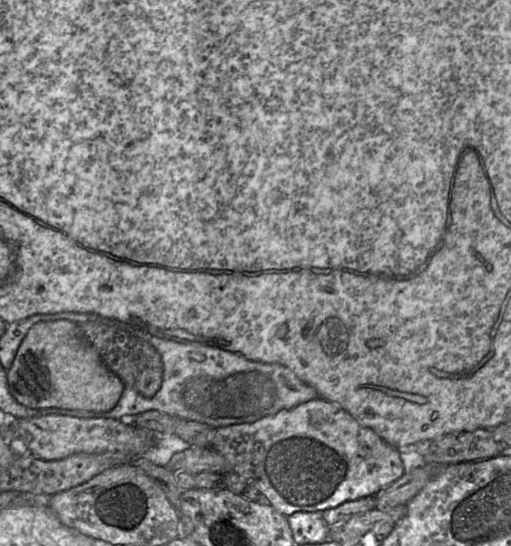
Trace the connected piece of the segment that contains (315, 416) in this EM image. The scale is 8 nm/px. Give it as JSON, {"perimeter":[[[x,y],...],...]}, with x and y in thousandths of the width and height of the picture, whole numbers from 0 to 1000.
{"perimeter":[[[626,727],[587,740],[571,749],[552,751],[538,760],[517,764],[501,773],[423,784],[411,821],[432,832],[448,848],[454,863],[477,875],[487,892],[503,896],[515,907],[517,919],[524,921],[540,936],[562,947],[577,938],[632,938],[681,918],[732,908],[777,881],[793,866],[783,839],[783,824],[753,810],[728,786],[706,778],[689,760],[659,738],[644,736]]]}

